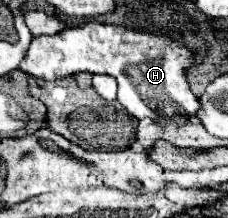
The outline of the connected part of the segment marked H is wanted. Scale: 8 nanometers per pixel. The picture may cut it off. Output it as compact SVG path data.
M86 23L78 29L36 37L18 69L44 81L56 81L80 71L112 75L118 83L118 101L132 117L148 117L162 127L172 127L188 123L200 109L200 101L186 81L186 73L192 65L194 51L188 45L168 41L168 35L118 25Z

